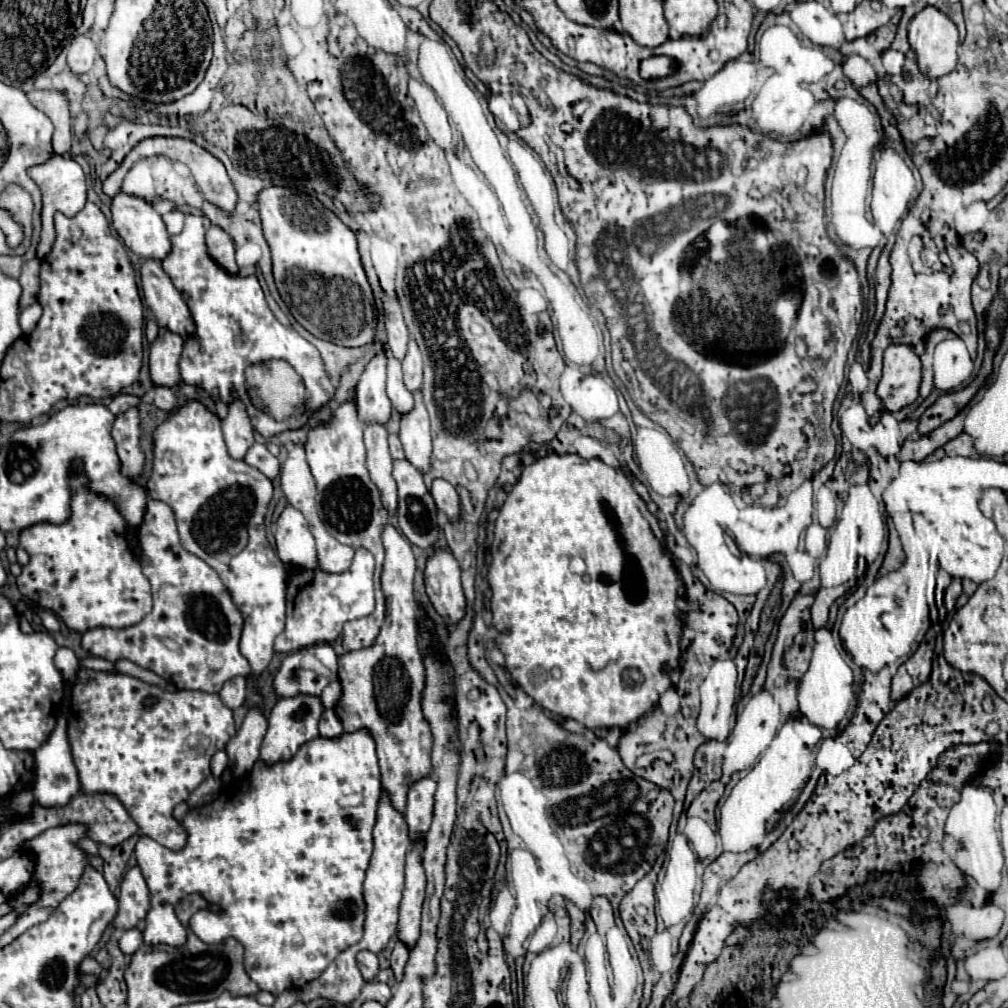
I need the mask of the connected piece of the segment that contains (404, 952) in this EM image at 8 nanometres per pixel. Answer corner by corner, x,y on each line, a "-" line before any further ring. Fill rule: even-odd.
397,942
395,950
393,950
393,954
391,954
391,970
393,970
393,974
395,974
395,980
397,980
397,982
403,978
407,958
409,958
409,950
405,948
405,944
403,944
403,942

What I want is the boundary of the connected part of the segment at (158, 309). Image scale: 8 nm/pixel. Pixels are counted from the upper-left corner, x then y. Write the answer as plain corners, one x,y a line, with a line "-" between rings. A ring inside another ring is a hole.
145,260
141,266
141,286
143,298
149,310
153,312
159,328
171,328
171,332
179,332
183,340
195,332
195,322
191,320
191,312
171,284
169,276
163,272
161,264
155,260

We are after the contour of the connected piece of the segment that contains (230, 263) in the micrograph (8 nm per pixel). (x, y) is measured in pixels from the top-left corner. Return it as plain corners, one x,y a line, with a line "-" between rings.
211,226
207,230
207,250
211,254
211,258
223,268
227,270
229,274
237,274
237,264
235,264
235,250
233,250
233,240
231,236
217,228
217,226

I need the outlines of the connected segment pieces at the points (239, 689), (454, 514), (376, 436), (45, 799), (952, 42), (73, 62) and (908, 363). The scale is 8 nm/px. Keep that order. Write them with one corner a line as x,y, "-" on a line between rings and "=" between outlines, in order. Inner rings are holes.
237,676
237,678
229,680
227,684
223,684
223,690
219,692
219,696
221,696
221,700
223,700
223,704
227,708
235,710
235,708
239,708
245,702
245,692
247,692
245,678
=
433,480
431,496
433,496
439,512
445,514
449,522
459,520
459,514
461,514
459,494
457,494
457,490
449,482
445,482
445,480
=
379,424
365,426
365,446
367,446
367,470
373,484
381,492
383,508
389,514
397,512
397,484
393,478
393,458
387,448
387,428
=
59,718
53,734
49,736
49,740
35,752
35,786
33,786
33,794
35,800
41,806
63,806
67,804
75,794
81,792
79,786
79,778
77,778
77,768
73,764
73,756
71,756
71,748
67,742
67,720
=
925,6
919,14
915,14
909,22
909,42
915,52
919,70
927,78
935,80
935,78
945,76
955,70
957,50
959,50
959,32
957,32
957,26
953,24
953,20
945,12
939,12
935,6
=
89,36
73,38
67,52
67,64
75,74
83,74
91,70
95,58
97,58
97,46
=
891,344
883,356
883,378
877,396
889,412
913,404
919,396
921,360
911,346

